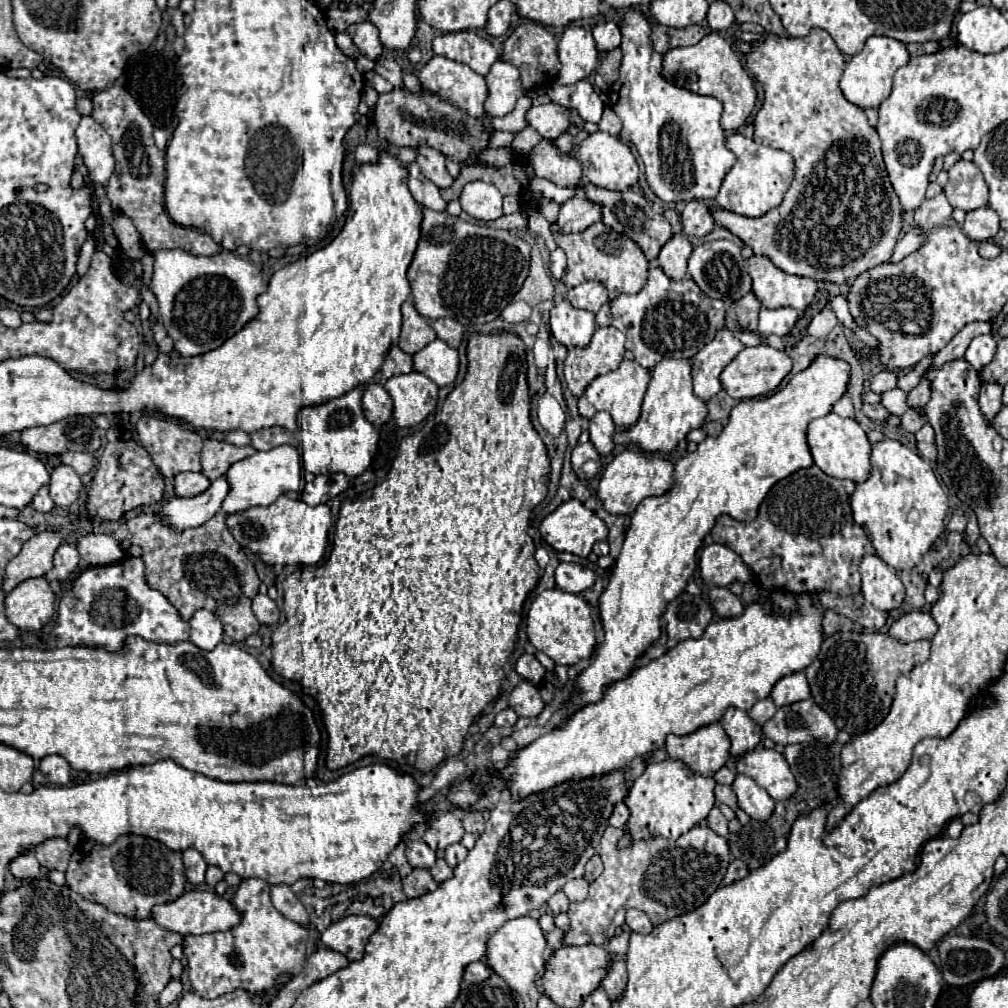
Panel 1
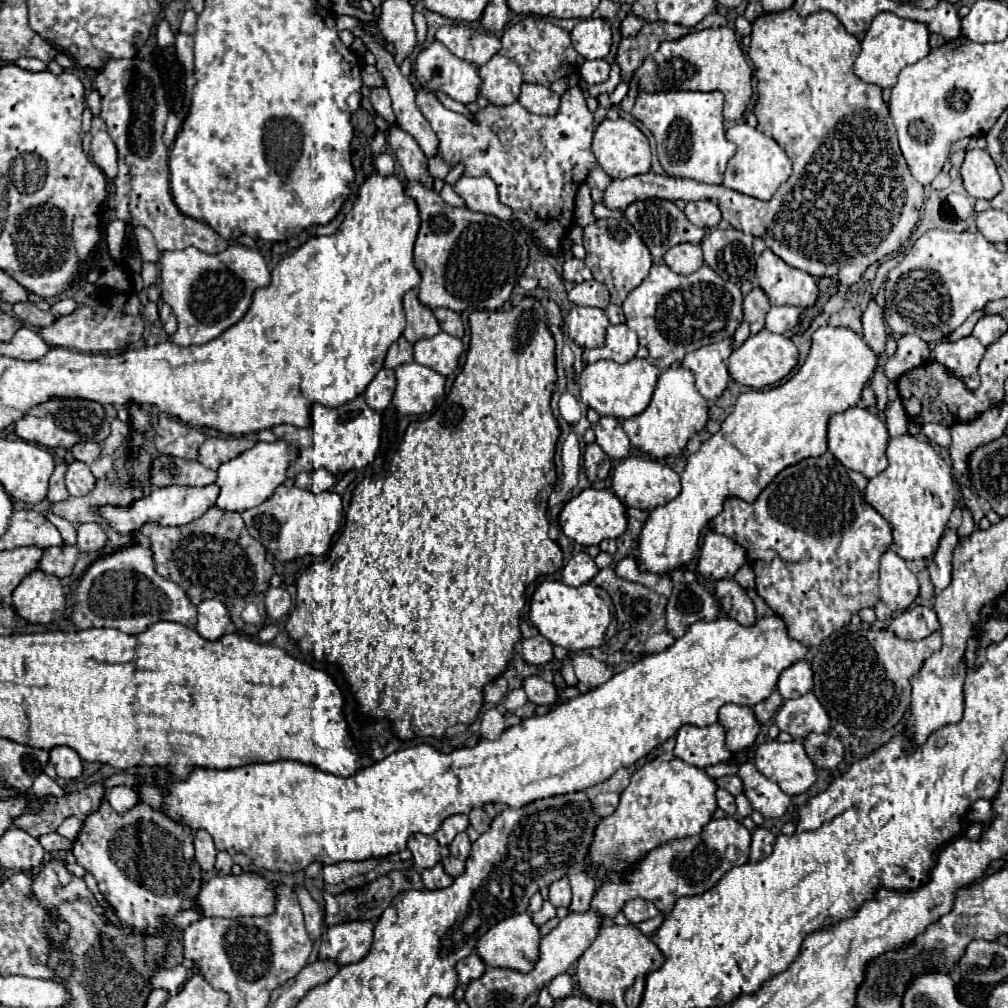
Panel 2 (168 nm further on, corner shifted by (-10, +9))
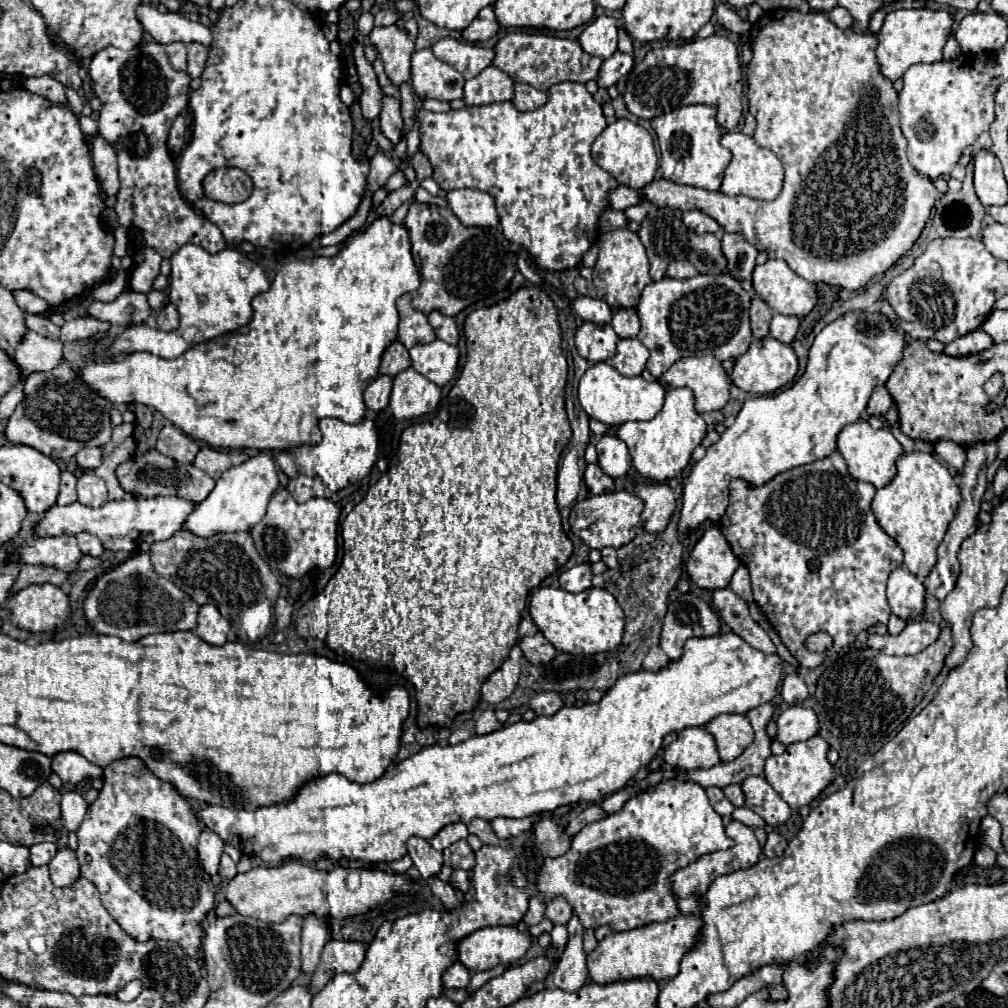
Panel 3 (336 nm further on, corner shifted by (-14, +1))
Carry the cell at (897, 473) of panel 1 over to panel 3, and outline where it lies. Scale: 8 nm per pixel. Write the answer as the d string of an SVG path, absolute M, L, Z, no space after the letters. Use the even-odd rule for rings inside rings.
M904 452L896 460L896 476L872 500L872 512L888 536L904 550L904 564L916 576L928 576L936 564L936 548L960 502L960 488L948 468L928 452Z

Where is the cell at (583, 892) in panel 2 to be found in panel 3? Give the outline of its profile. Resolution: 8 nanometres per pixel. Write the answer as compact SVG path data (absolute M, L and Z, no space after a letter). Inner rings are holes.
M572 914L568 922L568 944L566 950L556 964L556 970L552 974L554 986L564 992L576 992L588 982L588 970L586 970L586 952L582 948L582 936L584 926L578 918L578 914Z

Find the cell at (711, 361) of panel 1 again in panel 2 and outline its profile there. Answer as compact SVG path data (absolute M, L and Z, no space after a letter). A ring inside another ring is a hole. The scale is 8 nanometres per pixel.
M728 338L710 346L702 346L696 352L684 356L684 360L680 362L682 368L694 374L696 388L708 402L718 400L728 386L730 372L726 360L732 350L732 340Z

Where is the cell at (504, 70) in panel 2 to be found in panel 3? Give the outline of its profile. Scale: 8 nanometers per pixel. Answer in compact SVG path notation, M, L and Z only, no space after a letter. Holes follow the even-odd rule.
M496 66L484 68L478 76L466 80L464 100L468 106L486 106L514 98L514 80Z

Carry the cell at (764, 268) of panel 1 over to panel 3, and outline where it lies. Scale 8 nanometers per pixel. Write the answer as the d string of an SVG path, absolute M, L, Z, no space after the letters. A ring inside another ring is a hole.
M770 258L766 264L762 266L756 266L754 268L754 290L756 294L778 314L784 314L784 316L798 316L798 318L804 318L818 302L816 298L816 284L812 282L806 282L804 278L800 278L796 272L792 272L788 268L788 264L784 260L778 260L778 258Z

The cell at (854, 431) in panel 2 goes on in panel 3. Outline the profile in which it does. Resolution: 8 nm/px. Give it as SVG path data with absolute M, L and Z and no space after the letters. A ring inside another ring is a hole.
M858 420L854 424L848 424L840 430L838 434L838 452L844 456L846 464L848 464L848 472L862 482L870 482L876 488L882 488L884 484L888 484L888 480L892 480L892 476L896 474L896 458L904 452L900 442L892 436L890 428L880 428L874 430L866 420Z

